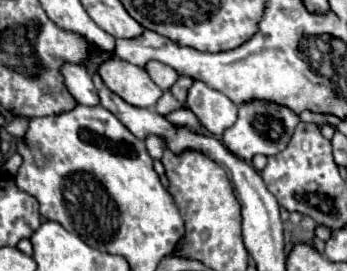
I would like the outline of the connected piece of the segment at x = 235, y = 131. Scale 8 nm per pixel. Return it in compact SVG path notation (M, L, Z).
M256 100L256 102L244 102L240 108L238 108L238 120L234 126L230 126L228 130L224 130L222 134L222 142L224 146L236 154L238 158L250 162L256 154L264 154L264 156L272 156L272 154L278 154L286 148L286 144L290 142L292 138L292 132L298 124L298 116L286 108L286 106L278 106L278 104L272 104L272 102L262 102L262 100Z

